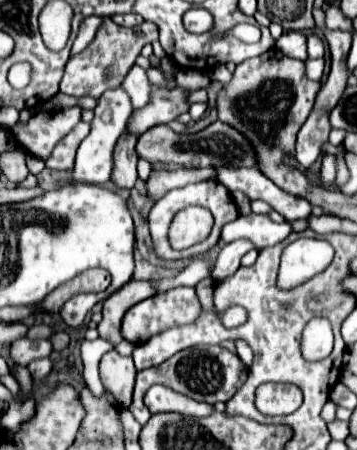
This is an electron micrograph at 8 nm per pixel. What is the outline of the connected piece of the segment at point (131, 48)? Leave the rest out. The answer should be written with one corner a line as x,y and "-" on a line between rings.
104,18
96,38
82,50
80,54
72,56
66,64
64,78
60,82
60,92
68,96
92,96
98,98
102,96
108,88
118,88
122,86
122,80
126,78
126,72
136,64
136,58
140,56
142,48
148,43
153,43
159,38
159,30
156,24
144,21
139,26
127,28
114,24
110,18

